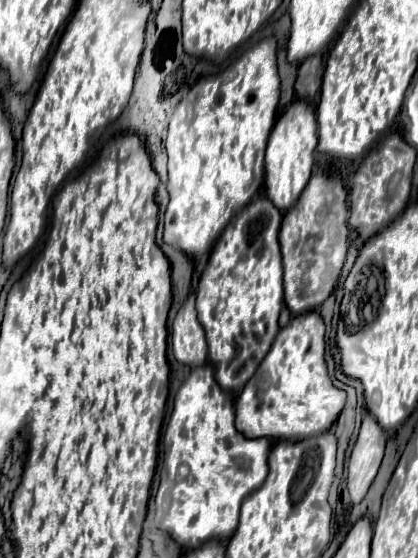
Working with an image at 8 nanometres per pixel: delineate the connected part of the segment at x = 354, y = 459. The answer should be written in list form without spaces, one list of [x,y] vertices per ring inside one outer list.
[[[367,415],[363,419],[359,437],[357,437],[351,457],[349,457],[347,489],[351,493],[353,503],[359,503],[367,495],[367,491],[379,471],[379,465],[381,465],[381,459],[385,453],[385,443],[387,443],[385,431],[379,427],[375,417]]]

